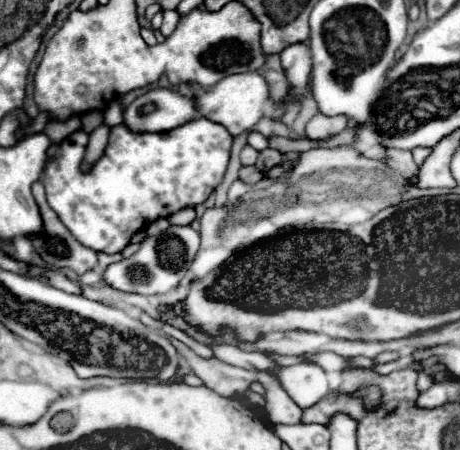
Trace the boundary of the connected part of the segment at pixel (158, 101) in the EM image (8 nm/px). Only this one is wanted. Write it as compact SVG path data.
M153 88L135 98L123 112L123 124L131 132L167 132L195 118L195 102L187 92L171 92L165 88Z

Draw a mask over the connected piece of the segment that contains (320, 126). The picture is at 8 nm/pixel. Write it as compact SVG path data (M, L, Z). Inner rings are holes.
M315 114L307 124L307 138L311 138L311 140L329 138L329 136L341 132L347 126L347 122L349 122L349 118L343 118L343 116L329 118L323 114Z

